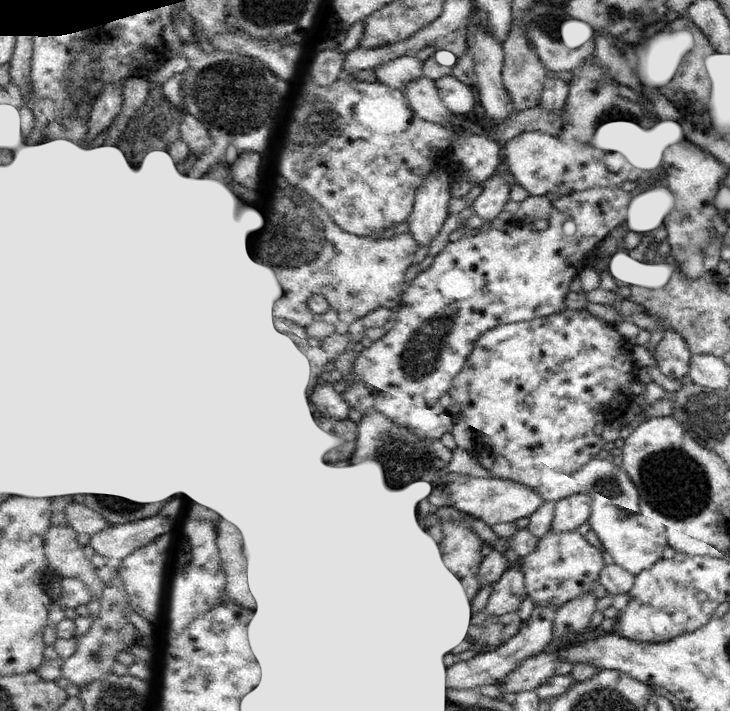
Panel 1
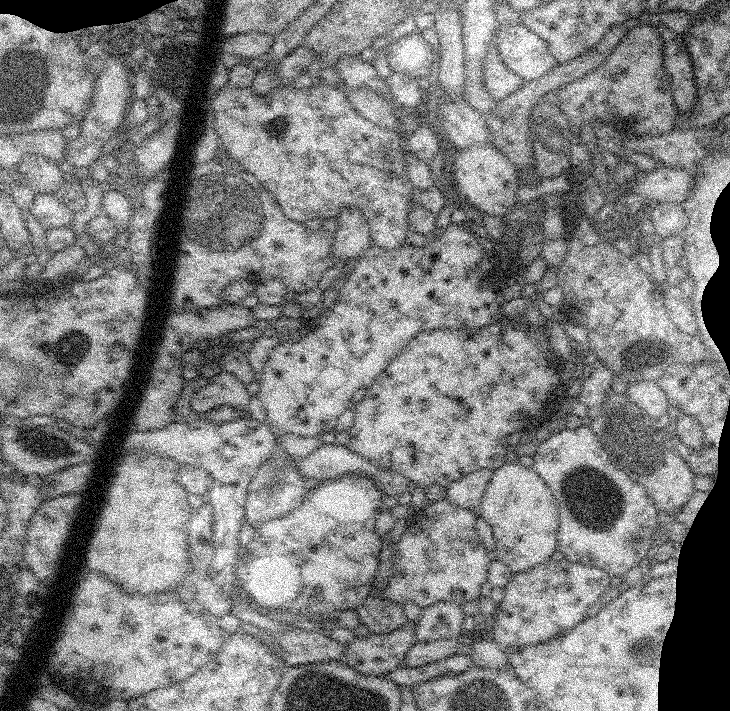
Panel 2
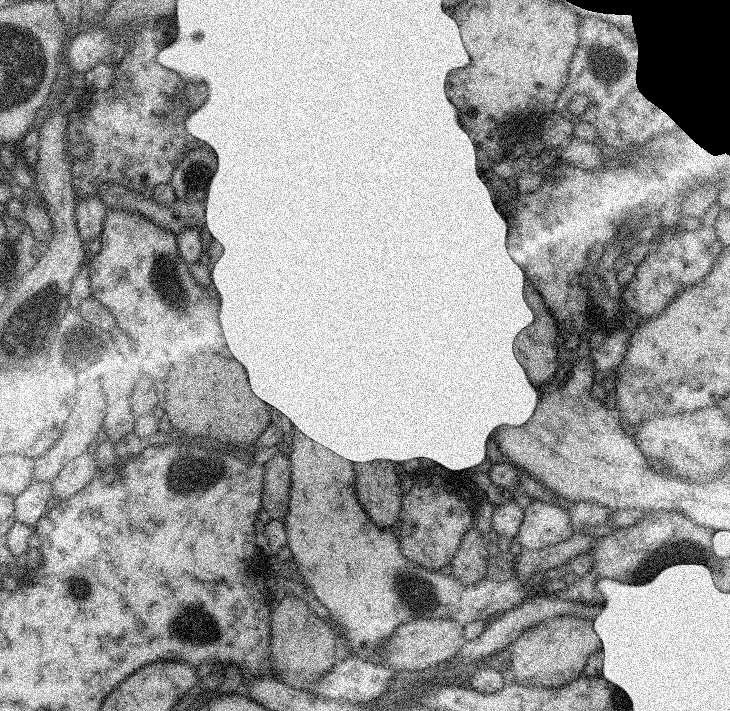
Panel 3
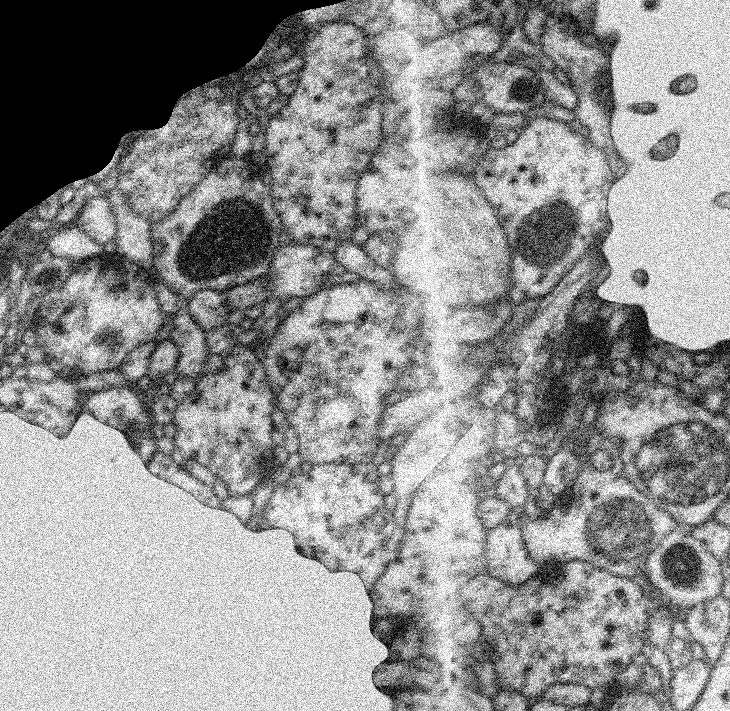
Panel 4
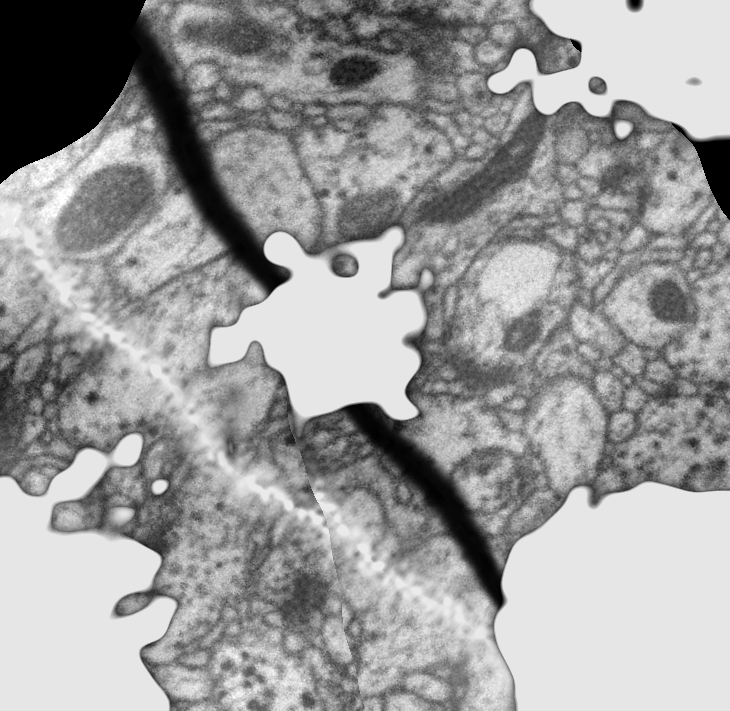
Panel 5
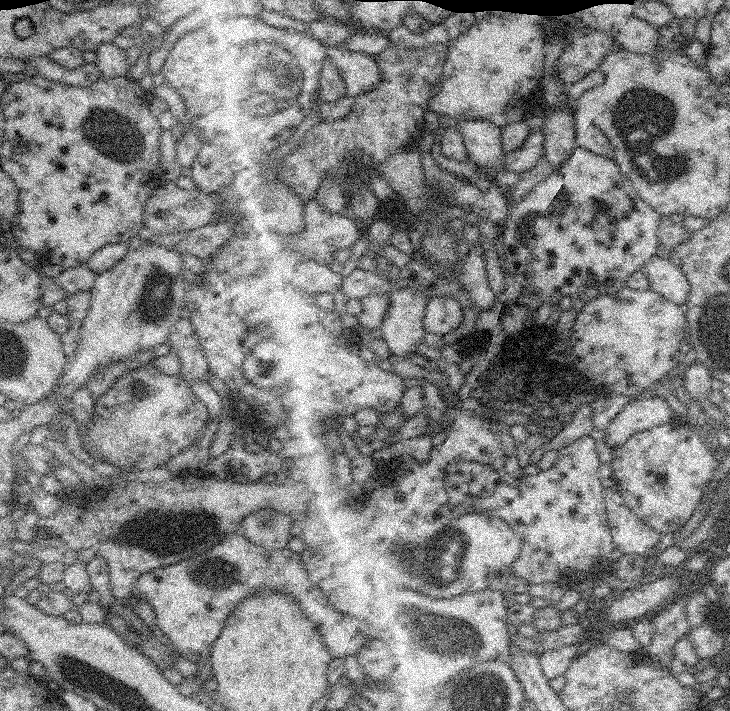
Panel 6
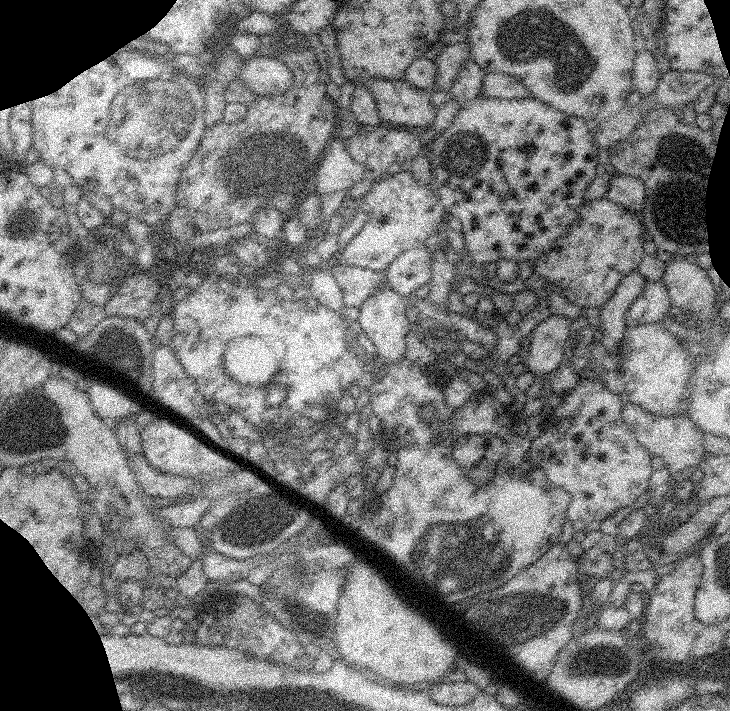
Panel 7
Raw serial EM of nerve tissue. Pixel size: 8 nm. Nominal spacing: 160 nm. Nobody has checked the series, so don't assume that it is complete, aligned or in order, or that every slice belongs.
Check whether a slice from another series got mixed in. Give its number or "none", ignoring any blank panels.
3

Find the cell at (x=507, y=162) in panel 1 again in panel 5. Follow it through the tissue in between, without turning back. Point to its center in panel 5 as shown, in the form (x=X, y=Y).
(x=265, y=692)

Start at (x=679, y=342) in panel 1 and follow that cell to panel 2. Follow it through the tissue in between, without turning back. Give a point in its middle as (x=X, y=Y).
(x=594, y=390)

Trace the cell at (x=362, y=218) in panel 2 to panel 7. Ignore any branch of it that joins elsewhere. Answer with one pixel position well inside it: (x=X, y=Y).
(x=384, y=319)

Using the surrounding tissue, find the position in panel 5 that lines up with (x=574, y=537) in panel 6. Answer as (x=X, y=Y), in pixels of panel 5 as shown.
(x=96, y=412)

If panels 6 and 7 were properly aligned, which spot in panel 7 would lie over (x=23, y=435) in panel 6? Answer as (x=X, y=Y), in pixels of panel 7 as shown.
(x=68, y=488)

